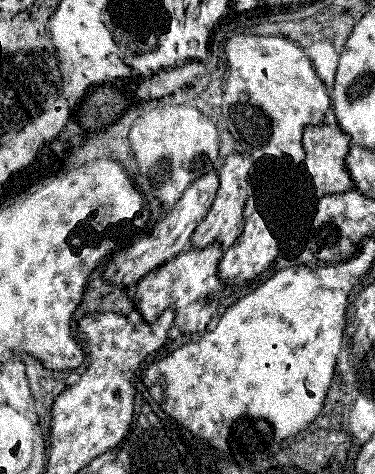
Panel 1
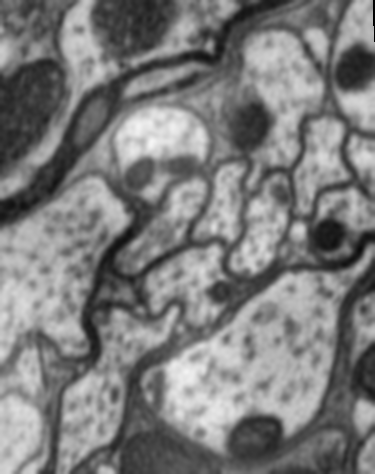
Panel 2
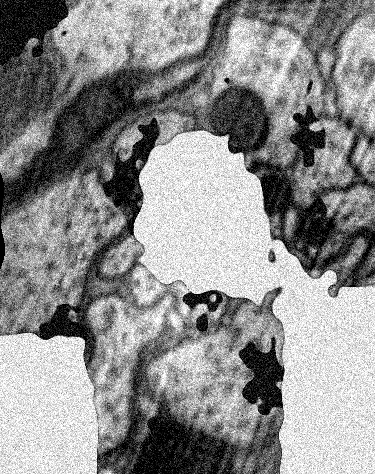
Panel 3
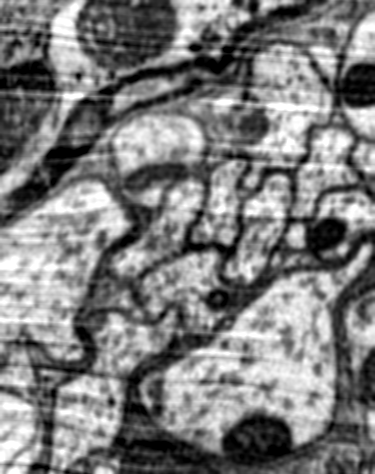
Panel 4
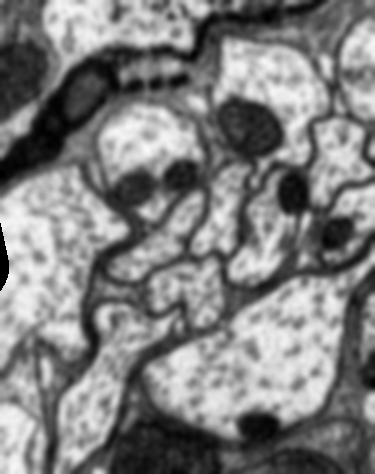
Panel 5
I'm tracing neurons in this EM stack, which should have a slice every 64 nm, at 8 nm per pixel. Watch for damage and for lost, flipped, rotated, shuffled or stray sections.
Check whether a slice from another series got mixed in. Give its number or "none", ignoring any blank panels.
none

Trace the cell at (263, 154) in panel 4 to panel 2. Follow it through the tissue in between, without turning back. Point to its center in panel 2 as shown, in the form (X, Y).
(278, 86)

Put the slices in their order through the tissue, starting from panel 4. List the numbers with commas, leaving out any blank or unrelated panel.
4, 2, 1, 5, 3

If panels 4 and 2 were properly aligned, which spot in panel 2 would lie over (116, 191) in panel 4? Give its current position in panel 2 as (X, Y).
(117, 186)

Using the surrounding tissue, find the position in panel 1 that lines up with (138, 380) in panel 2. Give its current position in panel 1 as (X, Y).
(142, 380)

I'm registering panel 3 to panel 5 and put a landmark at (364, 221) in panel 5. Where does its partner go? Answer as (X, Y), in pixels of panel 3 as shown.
(347, 221)

